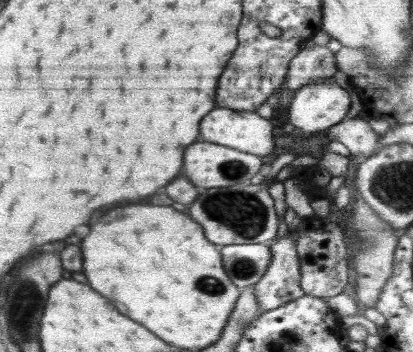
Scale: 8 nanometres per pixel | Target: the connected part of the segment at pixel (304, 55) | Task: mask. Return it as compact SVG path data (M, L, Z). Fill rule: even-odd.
M316 45L309 50L303 48L289 63L289 70L285 75L285 88L289 94L303 86L319 83L327 78L333 78L337 71L335 54L327 46Z

